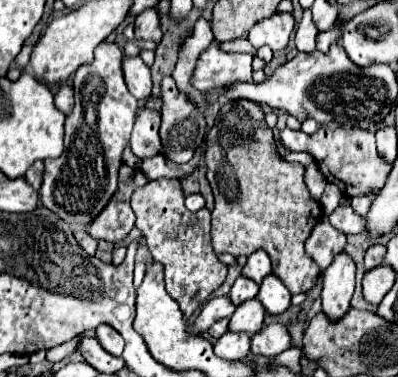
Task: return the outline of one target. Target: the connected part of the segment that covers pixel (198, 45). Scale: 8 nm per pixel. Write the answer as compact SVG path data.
M203 16L195 22L193 30L191 30L191 36L187 36L187 40L183 42L181 50L179 50L179 60L177 60L177 66L173 70L173 78L177 82L177 88L187 94L191 98L191 102L196 107L202 107L206 104L205 94L195 90L193 84L191 84L191 78L193 78L193 72L195 72L195 66L197 66L197 60L201 56L201 52L215 40L213 36L213 30L211 30L211 22L205 20Z

